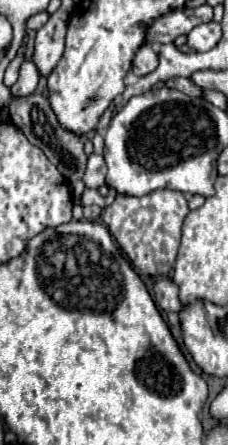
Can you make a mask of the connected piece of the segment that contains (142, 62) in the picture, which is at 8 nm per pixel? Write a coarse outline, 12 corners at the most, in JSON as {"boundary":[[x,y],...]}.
{"boundary":[[142,45],[132,59],[132,73],[142,77],[158,67],[158,55]]}

